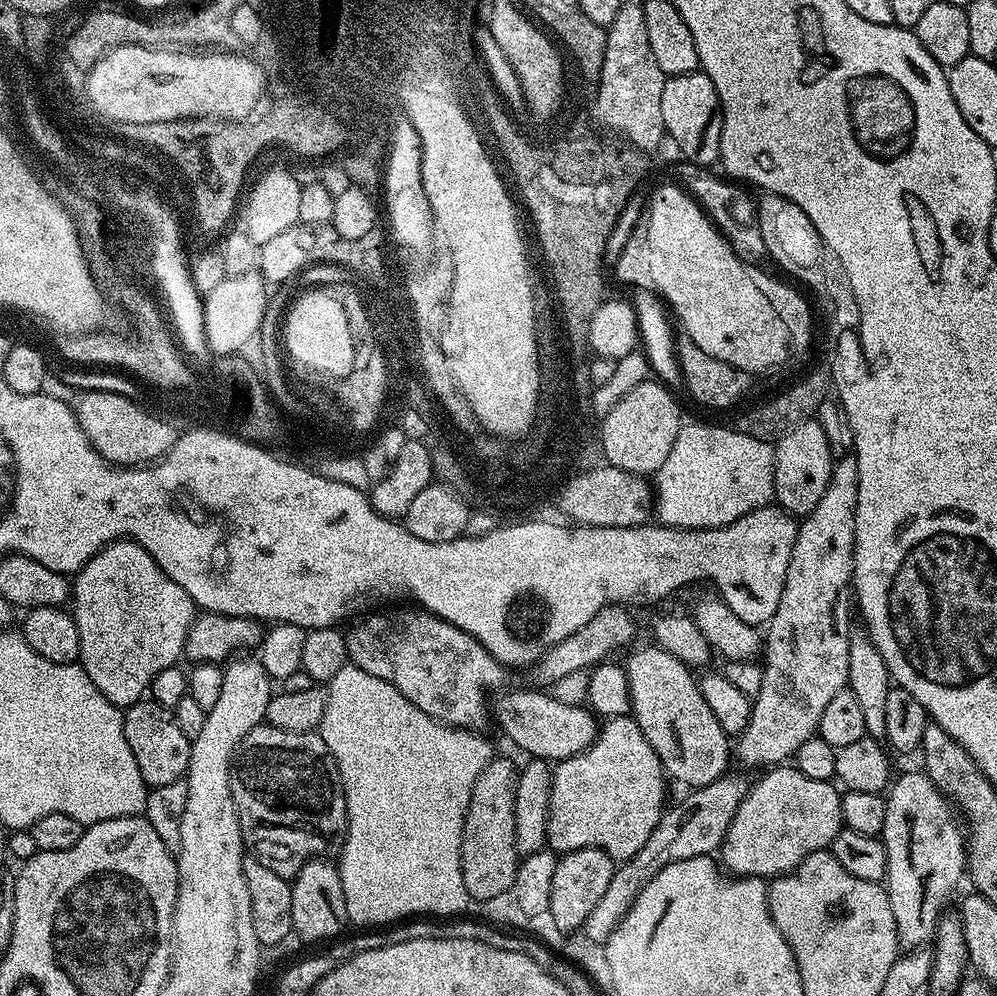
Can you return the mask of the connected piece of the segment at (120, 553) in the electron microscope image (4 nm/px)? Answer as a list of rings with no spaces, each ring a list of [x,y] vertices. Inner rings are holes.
[[[127,538],[104,545],[103,550],[94,554],[94,558],[75,573],[71,585],[70,611],[78,626],[80,667],[86,670],[90,682],[94,682],[94,686],[98,686],[98,690],[102,690],[117,708],[123,710],[137,704],[145,699],[155,676],[173,667],[179,661],[176,659],[184,656],[186,634],[198,615],[190,594],[160,569],[143,546]]]

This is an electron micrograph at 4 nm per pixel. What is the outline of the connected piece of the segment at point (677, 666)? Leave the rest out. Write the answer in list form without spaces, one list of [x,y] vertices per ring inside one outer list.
[[[649,646],[640,648],[626,663],[628,673],[628,693],[632,696],[631,715],[635,716],[642,734],[646,734],[646,742],[654,746],[660,764],[665,773],[672,776],[680,784],[688,784],[689,789],[701,788],[729,771],[728,756],[730,760],[730,737],[718,726],[718,718],[706,706],[706,698],[702,698],[700,686],[693,669],[678,662],[674,654],[666,654],[666,650]]]

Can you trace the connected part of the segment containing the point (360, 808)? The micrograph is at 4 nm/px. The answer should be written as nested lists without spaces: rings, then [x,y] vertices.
[[[349,662],[338,674],[326,684],[326,710],[322,714],[319,726],[322,742],[330,750],[334,762],[340,771],[340,781],[344,783],[344,797],[348,807],[348,833],[344,839],[344,847],[339,849],[338,867],[342,878],[342,894],[346,894],[346,914],[349,921],[356,924],[376,924],[372,926],[388,926],[405,918],[420,918],[427,914],[432,918],[456,918],[470,905],[470,897],[466,890],[466,882],[462,882],[462,862],[460,847],[462,846],[462,830],[466,810],[470,806],[470,794],[474,790],[474,782],[478,782],[478,774],[494,758],[492,744],[484,737],[467,728],[451,728],[448,724],[440,724],[434,718],[422,714],[414,702],[402,698],[402,694],[390,682],[382,682],[382,678],[374,678],[374,674],[366,674],[366,670],[357,668]]]

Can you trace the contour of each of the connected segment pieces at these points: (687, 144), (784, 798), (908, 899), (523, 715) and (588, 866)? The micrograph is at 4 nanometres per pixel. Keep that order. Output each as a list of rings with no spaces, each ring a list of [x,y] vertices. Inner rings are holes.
[[[703,70],[665,79],[662,90],[662,122],[667,139],[672,139],[680,147],[681,157],[685,161],[692,161],[693,164],[701,166],[712,166],[712,163],[717,163],[724,114],[714,82],[710,82],[710,78]]]
[[[776,766],[764,774],[757,784],[755,781],[749,787],[748,797],[744,799],[742,806],[738,806],[718,853],[723,867],[736,876],[775,878],[786,872],[795,872],[797,866],[810,854],[825,851],[842,827],[841,793],[835,783],[806,778],[806,774],[799,772],[795,766]]]
[[[923,770],[904,772],[891,781],[886,792],[886,822],[882,839],[886,850],[888,875],[886,887],[890,898],[890,910],[894,910],[894,926],[898,930],[901,949],[923,948],[933,943],[936,926],[942,919],[944,906],[952,896],[952,891],[963,881],[968,866],[966,832],[958,819],[958,812],[947,796],[940,791]]]
[[[516,688],[513,692],[503,692],[494,700],[494,724],[518,747],[525,748],[529,757],[559,762],[577,756],[595,742],[598,720],[592,709],[584,704],[563,704],[547,691],[527,692],[524,688]]]
[[[583,848],[563,853],[557,859],[554,870],[554,883],[550,889],[550,906],[547,915],[552,916],[552,924],[560,932],[577,932],[583,929],[586,918],[598,906],[602,894],[610,886],[610,878],[614,878],[617,861],[610,858],[600,848]]]

